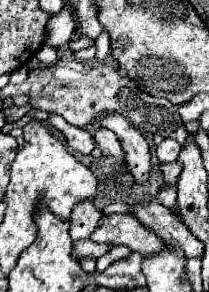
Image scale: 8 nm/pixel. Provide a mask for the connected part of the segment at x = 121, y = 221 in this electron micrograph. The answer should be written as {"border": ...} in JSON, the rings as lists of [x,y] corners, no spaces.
{"border":[[[105,214],[99,220],[97,230],[91,234],[93,242],[105,242],[109,246],[121,244],[131,250],[143,252],[143,256],[155,256],[165,248],[165,242],[155,236],[147,226],[139,224],[133,214]]]}

